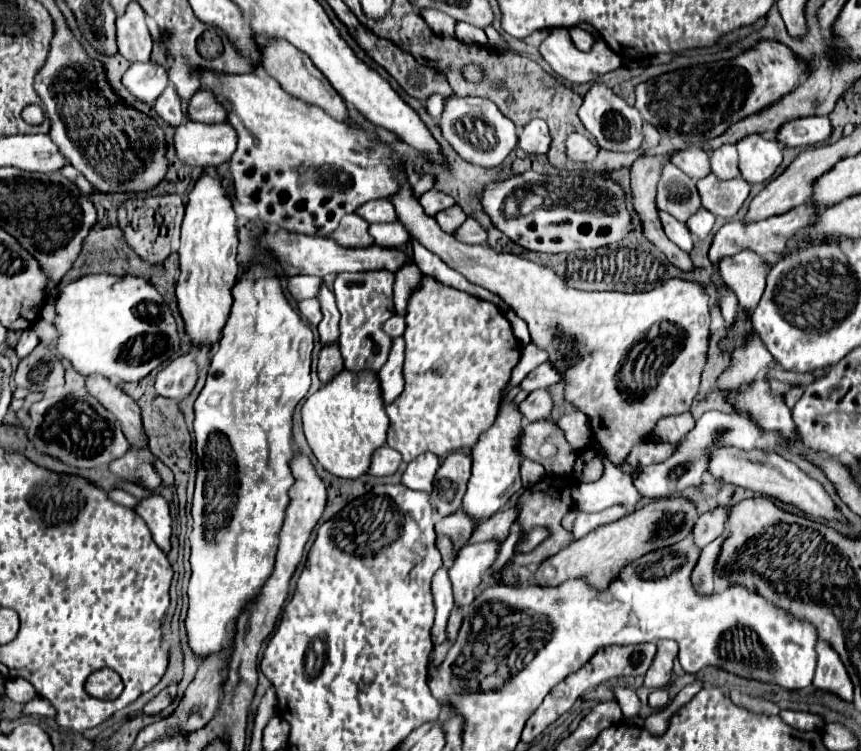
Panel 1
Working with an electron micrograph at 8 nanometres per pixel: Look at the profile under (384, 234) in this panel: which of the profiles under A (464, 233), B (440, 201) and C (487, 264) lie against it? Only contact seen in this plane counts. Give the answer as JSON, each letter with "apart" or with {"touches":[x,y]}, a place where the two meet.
{"A":"apart","B":"apart","C":{"touches":[404,229]}}

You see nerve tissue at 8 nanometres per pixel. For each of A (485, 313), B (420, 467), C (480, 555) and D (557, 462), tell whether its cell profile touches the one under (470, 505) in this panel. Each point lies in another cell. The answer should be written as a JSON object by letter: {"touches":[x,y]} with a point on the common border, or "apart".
{"A":{"touches":[487,428]},"B":"apart","C":"apart","D":{"touches":[516,442]}}

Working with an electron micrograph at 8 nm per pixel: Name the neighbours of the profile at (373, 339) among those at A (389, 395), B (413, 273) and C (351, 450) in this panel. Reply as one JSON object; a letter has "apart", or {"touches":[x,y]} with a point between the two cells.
{"A":{"touches":[386,357]},"B":{"touches":[392,293]},"C":{"touches":[349,368]}}

